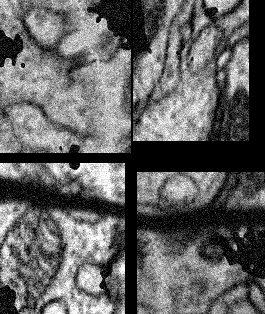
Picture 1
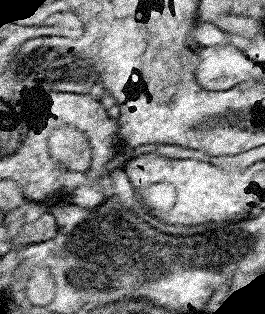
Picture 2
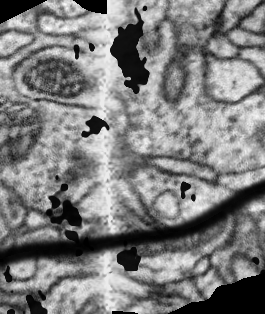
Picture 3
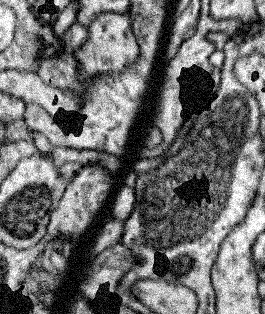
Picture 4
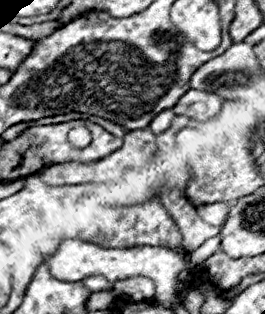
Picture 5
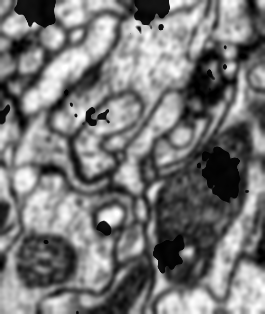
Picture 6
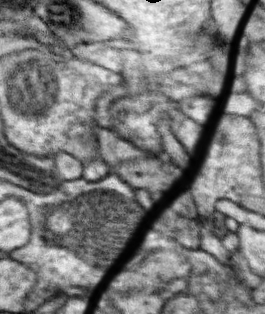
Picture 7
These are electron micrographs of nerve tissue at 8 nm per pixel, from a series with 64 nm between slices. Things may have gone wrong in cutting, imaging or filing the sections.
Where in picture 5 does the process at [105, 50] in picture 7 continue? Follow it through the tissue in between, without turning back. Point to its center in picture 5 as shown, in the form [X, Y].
[214, 214]

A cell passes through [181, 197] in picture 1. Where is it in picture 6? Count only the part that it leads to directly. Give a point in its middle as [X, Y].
[181, 134]

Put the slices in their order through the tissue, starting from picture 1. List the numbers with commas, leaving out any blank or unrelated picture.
1, 2, 3, 4, 5, 6, 7

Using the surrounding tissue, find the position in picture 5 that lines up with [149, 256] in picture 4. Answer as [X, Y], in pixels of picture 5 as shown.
[180, 64]

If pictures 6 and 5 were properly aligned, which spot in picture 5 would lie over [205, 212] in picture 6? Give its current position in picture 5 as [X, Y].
[115, 69]

